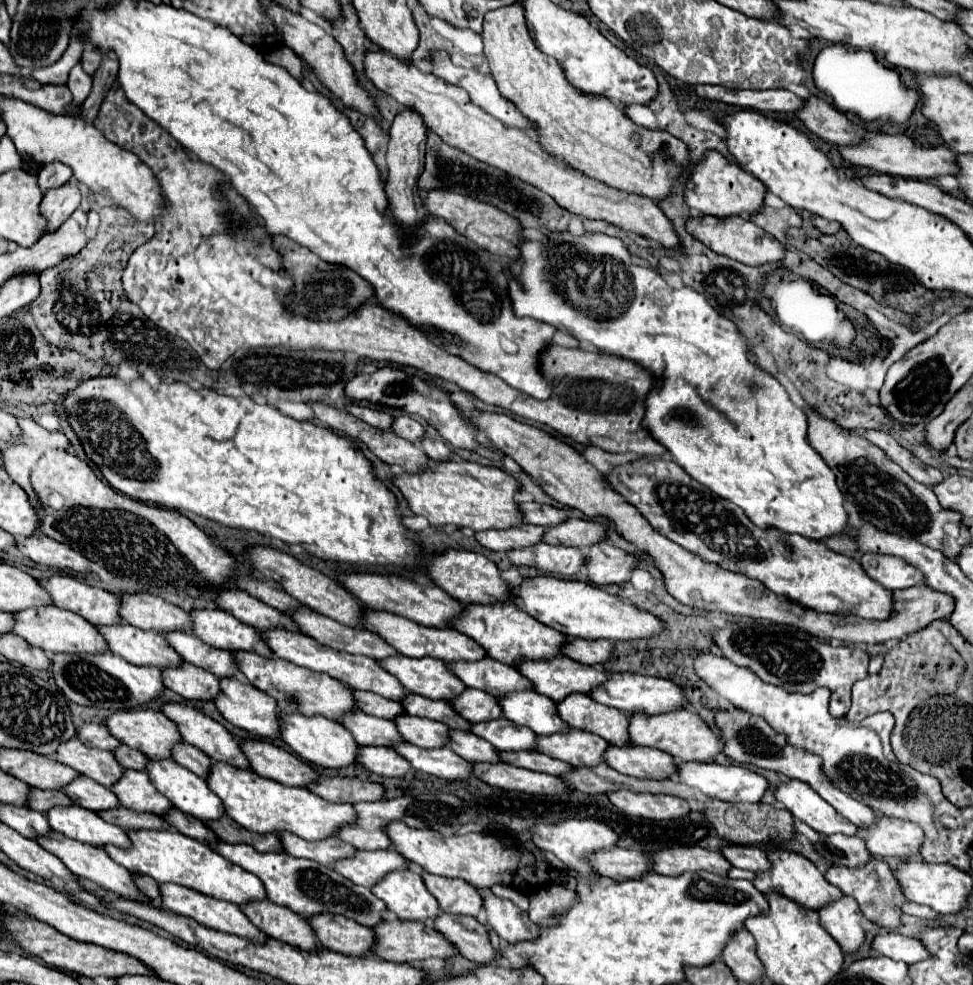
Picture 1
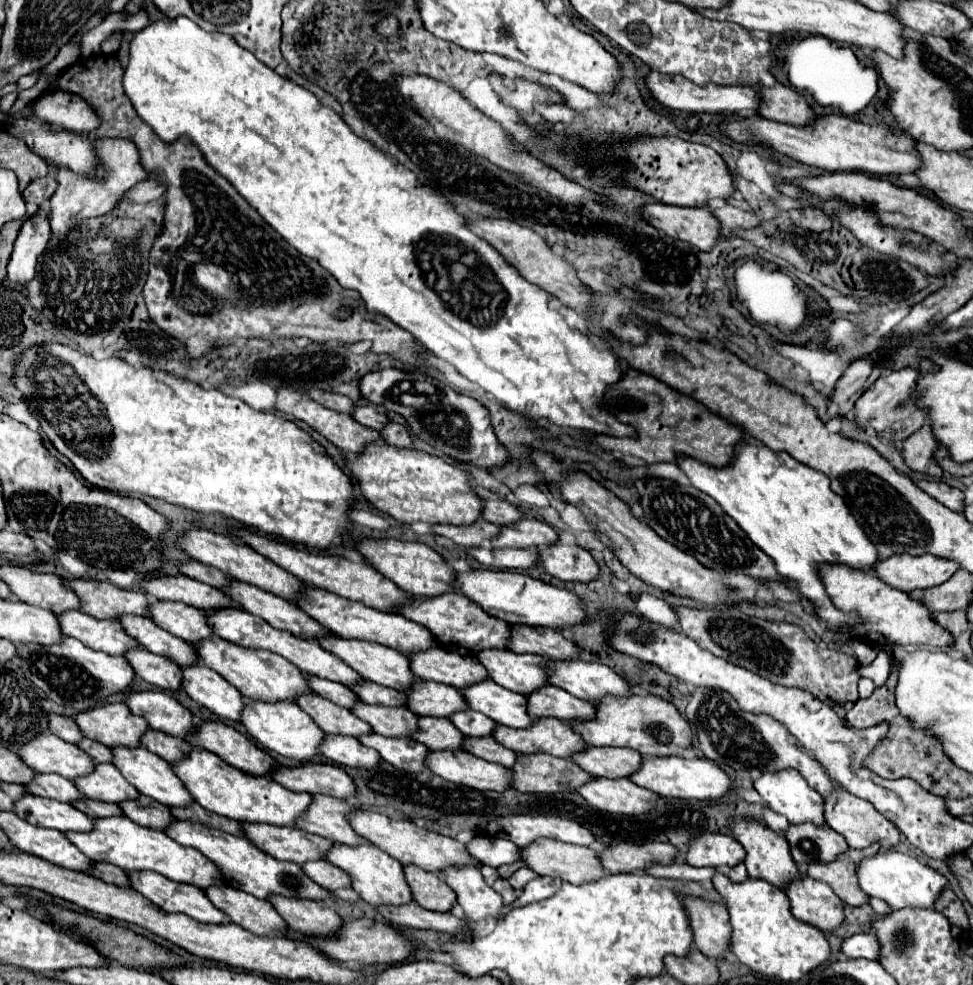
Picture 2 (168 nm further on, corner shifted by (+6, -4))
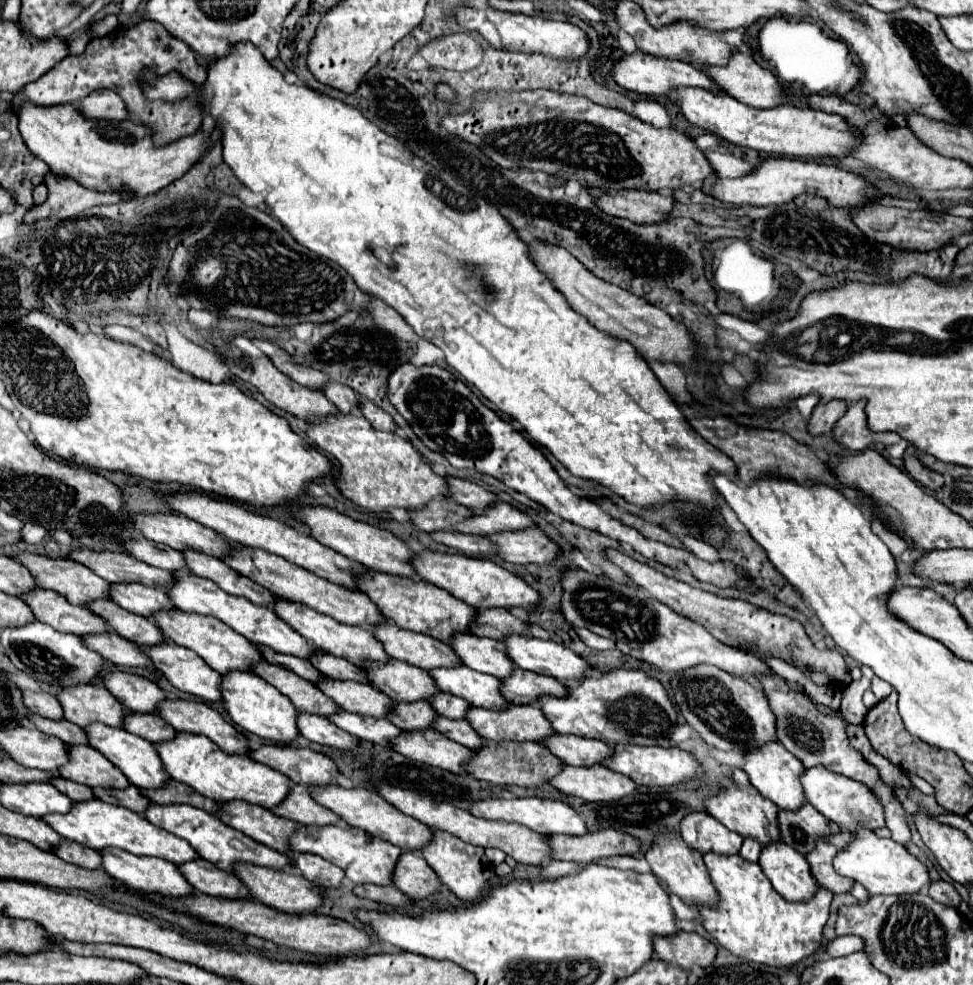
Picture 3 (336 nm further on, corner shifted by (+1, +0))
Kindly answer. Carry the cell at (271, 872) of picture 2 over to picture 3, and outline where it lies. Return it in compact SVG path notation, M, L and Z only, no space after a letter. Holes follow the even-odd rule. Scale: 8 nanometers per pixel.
M149 803L145 817L149 823L185 839L189 845L195 847L195 851L199 853L199 857L211 861L215 867L223 869L223 871L233 871L235 863L255 863L255 865L263 865L263 867L287 867L289 859L257 841L253 841L251 837L243 835L241 831L221 823L215 815L209 815L203 809L197 807L189 807L187 803L171 803L171 805L159 805L159 803Z

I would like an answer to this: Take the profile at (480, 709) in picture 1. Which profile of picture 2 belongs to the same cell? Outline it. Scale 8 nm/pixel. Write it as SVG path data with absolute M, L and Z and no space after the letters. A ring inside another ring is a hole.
M416 679L416 685L406 693L406 697L406 707L416 715L426 717L452 717L456 711L468 709L468 703L458 689L436 681Z

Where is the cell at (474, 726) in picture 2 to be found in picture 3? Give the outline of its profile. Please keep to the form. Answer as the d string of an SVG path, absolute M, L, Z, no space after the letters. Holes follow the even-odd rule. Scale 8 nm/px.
M443 691L433 695L433 699L429 699L429 705L437 713L441 713L443 717L449 717L449 719L463 719L467 709L469 709L469 703L465 703L465 699L449 695L449 693L443 693Z

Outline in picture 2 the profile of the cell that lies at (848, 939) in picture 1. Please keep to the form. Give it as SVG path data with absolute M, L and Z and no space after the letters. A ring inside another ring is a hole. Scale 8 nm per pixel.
M804 875L788 887L786 895L790 897L792 915L824 931L826 937L830 937L832 931L836 931L844 921L844 903L826 883Z

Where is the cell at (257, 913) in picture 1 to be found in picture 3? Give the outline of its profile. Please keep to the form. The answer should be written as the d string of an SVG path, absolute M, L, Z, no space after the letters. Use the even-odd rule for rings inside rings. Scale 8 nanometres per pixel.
M201 857L193 859L193 863L183 863L177 869L181 871L181 875L185 875L185 879L189 879L189 883L193 883L193 889L199 893L213 895L213 897L225 897L225 899L249 899L251 897L247 887L233 873L221 871L213 867L213 863Z

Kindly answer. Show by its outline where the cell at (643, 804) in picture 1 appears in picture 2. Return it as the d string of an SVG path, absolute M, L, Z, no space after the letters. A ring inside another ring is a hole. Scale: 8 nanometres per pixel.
M594 779L578 793L596 809L616 815L642 815L656 807L660 795L638 787L630 779Z

